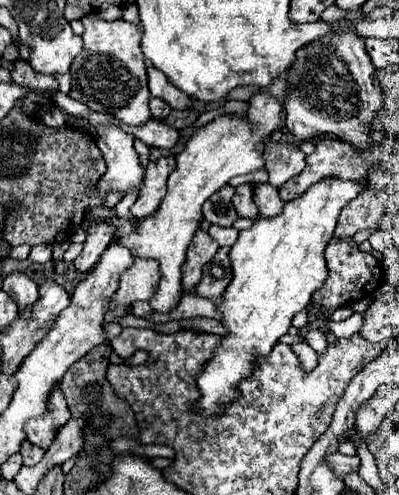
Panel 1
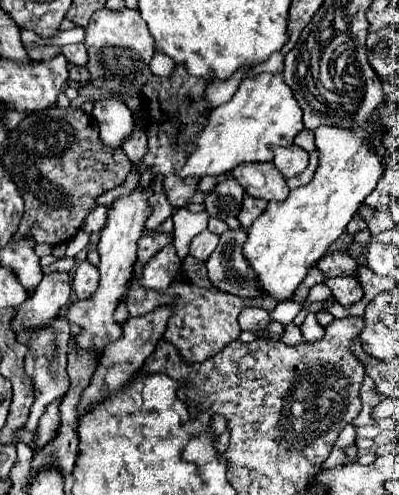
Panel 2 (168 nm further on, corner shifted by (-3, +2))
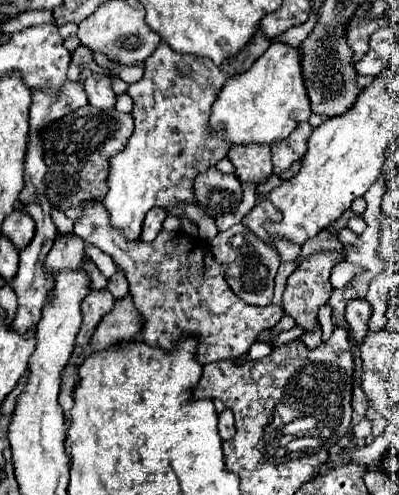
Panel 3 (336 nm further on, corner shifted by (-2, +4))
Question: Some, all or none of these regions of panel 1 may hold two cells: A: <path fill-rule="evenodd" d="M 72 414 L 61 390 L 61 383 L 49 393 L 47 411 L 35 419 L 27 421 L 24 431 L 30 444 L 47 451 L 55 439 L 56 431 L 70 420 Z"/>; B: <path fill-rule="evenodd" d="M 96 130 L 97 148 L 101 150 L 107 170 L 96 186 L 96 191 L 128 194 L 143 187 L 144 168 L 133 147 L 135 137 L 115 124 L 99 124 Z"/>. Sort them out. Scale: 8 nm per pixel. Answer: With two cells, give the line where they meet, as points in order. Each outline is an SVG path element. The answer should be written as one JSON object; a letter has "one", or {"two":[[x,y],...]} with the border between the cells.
{"A":"one","B":"one"}

